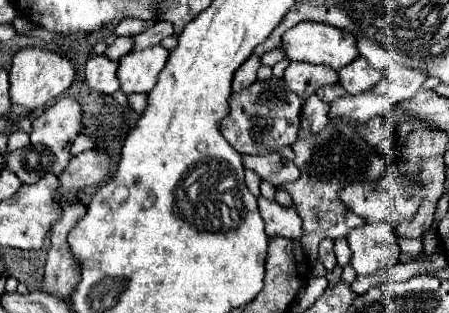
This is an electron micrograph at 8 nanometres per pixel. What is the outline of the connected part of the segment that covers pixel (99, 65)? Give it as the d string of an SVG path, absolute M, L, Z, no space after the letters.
M106 55L92 57L86 63L86 83L94 91L112 95L114 91L120 89L120 81L118 81L116 71L118 71L118 61L108 59Z

